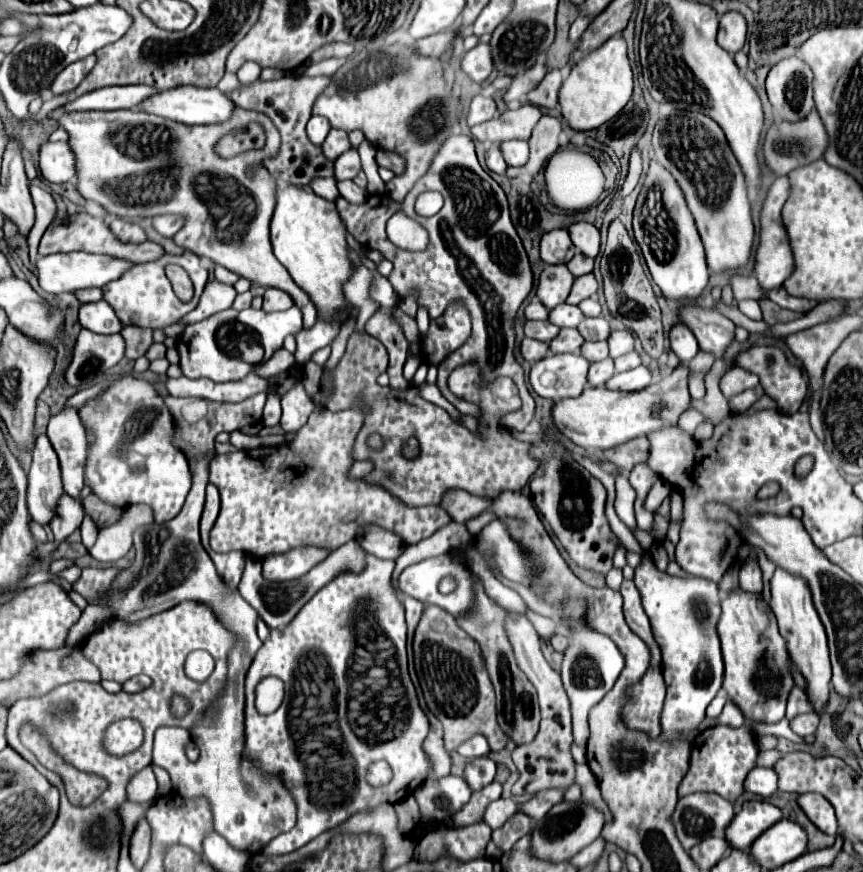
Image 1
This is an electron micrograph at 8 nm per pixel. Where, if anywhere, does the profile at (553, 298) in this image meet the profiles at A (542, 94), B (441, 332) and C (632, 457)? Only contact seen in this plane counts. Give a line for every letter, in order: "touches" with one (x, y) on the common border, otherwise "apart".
A: apart
B: apart
C: apart

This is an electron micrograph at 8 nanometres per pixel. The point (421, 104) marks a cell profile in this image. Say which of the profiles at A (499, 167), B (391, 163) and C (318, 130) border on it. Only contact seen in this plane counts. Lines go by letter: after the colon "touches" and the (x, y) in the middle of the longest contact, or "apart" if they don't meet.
A: apart
B: touches (395, 153)
C: touches (324, 117)

